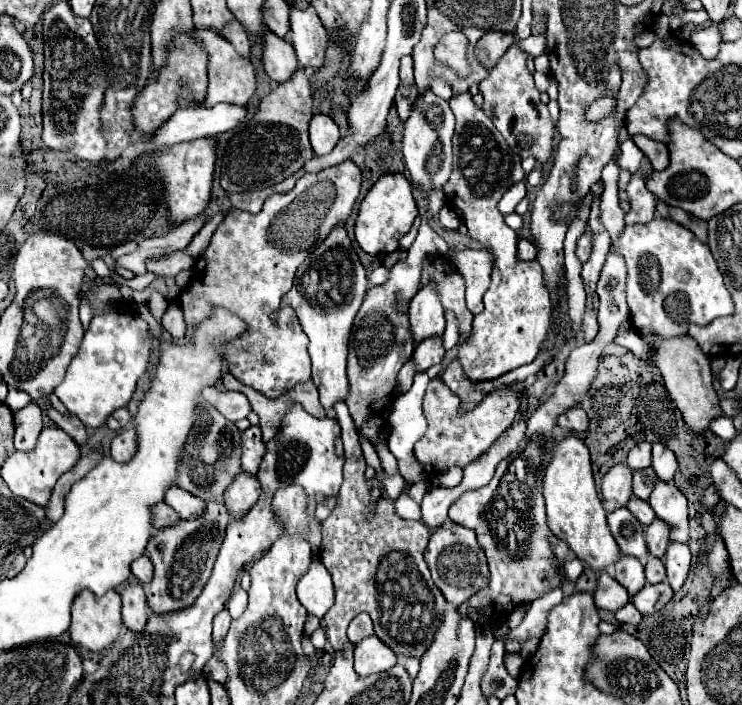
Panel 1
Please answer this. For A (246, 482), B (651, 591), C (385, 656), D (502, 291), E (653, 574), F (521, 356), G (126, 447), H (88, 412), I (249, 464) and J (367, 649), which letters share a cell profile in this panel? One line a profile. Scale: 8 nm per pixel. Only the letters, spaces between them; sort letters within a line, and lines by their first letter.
A
B
C J
D F
E
G
H
I

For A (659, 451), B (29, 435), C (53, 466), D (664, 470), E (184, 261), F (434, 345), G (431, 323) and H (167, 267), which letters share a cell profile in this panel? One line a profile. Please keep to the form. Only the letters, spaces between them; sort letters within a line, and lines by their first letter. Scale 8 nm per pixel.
A D
B
C
E H
F
G

